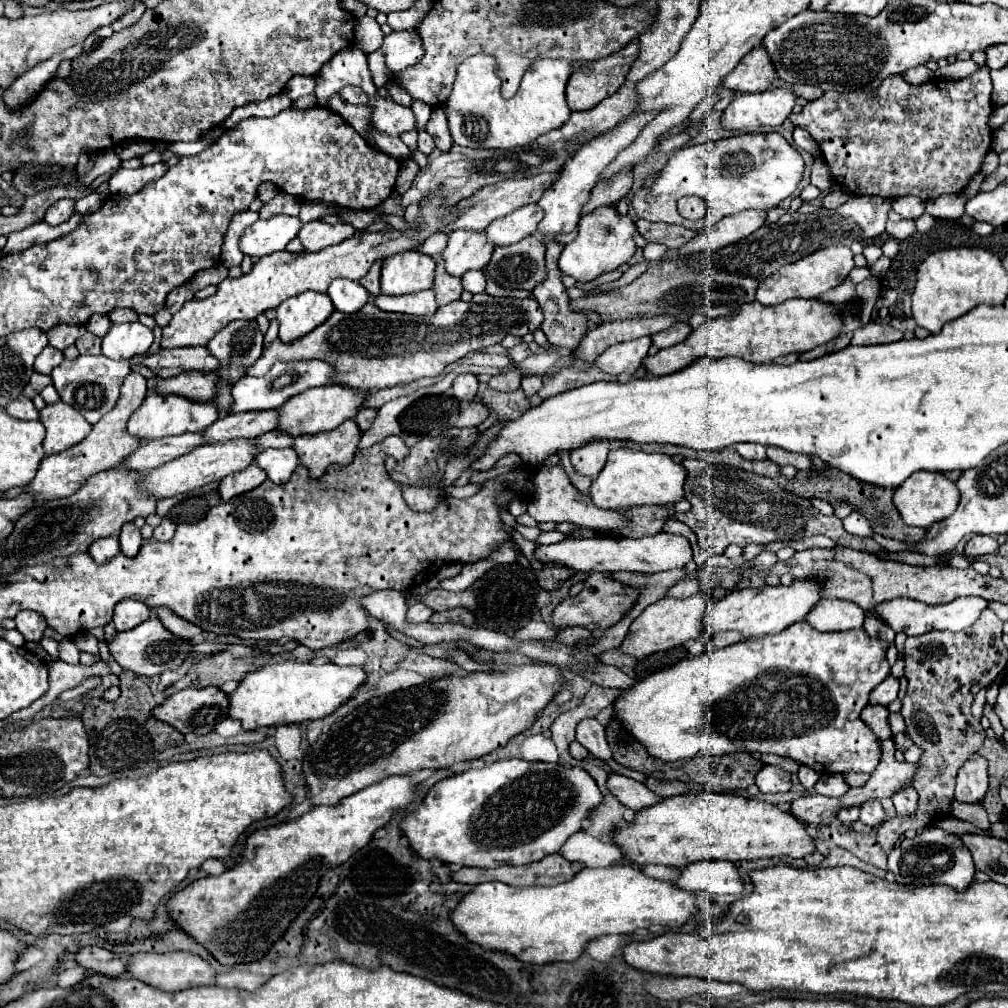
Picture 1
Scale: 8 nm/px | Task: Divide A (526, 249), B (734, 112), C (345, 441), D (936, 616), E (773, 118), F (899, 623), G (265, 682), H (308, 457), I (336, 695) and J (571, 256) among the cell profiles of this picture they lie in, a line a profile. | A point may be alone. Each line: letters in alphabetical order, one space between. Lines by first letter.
A
B E
C H
D F
G I
J

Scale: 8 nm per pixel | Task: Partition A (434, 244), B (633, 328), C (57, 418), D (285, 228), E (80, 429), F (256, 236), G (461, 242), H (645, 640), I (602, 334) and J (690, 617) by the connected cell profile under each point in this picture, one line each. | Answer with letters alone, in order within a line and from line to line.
A
B I
C E
D F
G
H J

